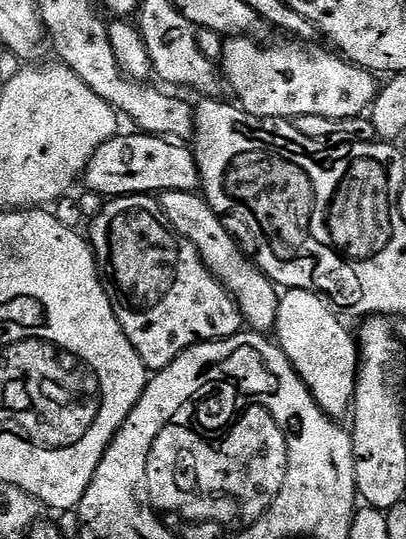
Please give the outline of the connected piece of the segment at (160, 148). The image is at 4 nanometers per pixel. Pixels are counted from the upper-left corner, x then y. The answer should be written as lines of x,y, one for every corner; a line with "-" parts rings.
118,133
95,149
83,176
86,192
102,197
149,197
166,191
198,190
201,174
188,146
160,135
132,134

